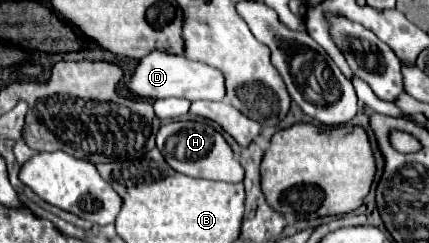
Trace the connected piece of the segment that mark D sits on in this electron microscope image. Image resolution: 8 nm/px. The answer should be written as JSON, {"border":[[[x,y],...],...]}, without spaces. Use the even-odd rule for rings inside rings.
{"border":[[[153,50],[143,60],[139,60],[133,76],[125,84],[125,90],[133,96],[153,98],[153,100],[175,96],[175,98],[185,98],[185,100],[195,102],[195,100],[223,100],[223,96],[225,96],[223,74],[219,70],[215,70],[203,62],[187,60],[185,56],[167,54],[163,50]]]}

